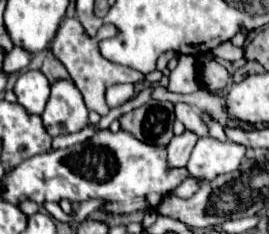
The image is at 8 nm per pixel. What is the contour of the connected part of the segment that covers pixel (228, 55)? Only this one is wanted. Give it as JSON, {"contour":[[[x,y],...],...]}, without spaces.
{"contour":[[[224,42],[224,44],[220,44],[220,46],[216,46],[214,50],[214,56],[218,56],[218,58],[224,58],[224,60],[240,60],[242,56],[244,56],[244,50],[242,48],[236,48],[236,46],[232,46],[230,42]]]}

